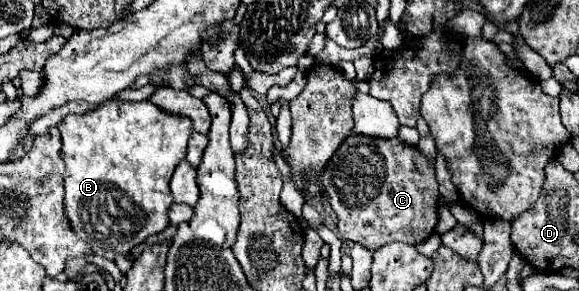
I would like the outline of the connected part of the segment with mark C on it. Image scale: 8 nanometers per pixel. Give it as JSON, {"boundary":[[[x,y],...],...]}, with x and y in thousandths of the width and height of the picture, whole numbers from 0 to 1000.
{"boundary":[[[610,457],[544,608],[582,739],[589,814],[599,828],[648,863],[675,828],[724,842],[751,794],[758,753],[751,574],[737,560],[720,505],[693,478],[634,478]]]}

